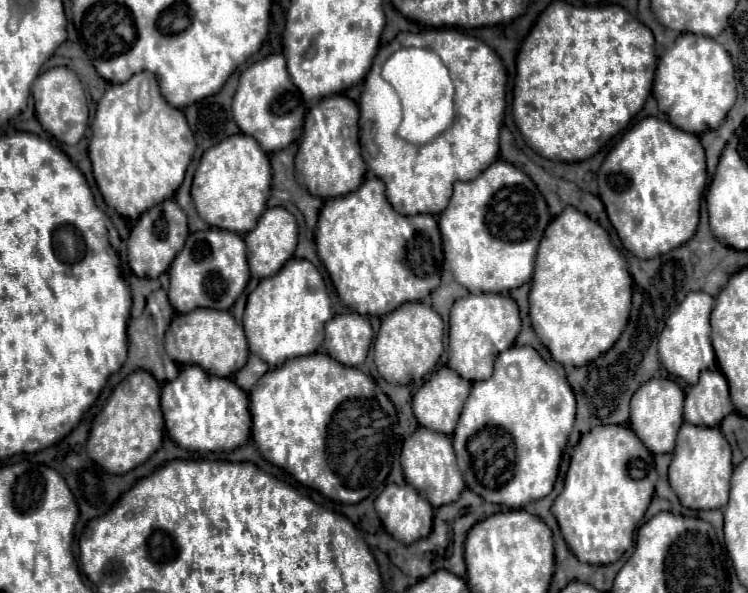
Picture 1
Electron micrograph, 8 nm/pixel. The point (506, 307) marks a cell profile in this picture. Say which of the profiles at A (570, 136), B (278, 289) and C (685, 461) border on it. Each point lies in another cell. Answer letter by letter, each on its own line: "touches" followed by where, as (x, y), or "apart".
A: apart
B: apart
C: apart

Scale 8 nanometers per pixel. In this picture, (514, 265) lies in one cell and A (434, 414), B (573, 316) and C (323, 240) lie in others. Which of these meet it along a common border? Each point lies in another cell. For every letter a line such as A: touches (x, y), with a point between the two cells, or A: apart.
A: apart
B: touches (537, 249)
C: touches (440, 242)

